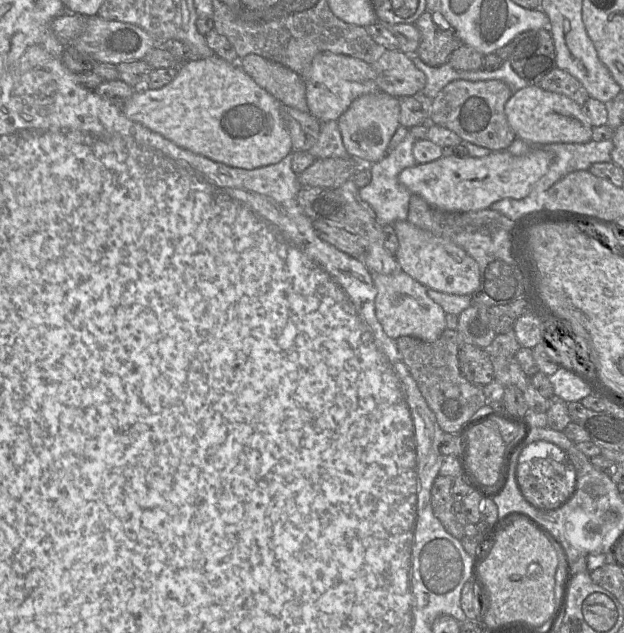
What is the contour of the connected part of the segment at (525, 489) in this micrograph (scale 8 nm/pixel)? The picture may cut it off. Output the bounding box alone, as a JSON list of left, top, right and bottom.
[516,441,576,510]

